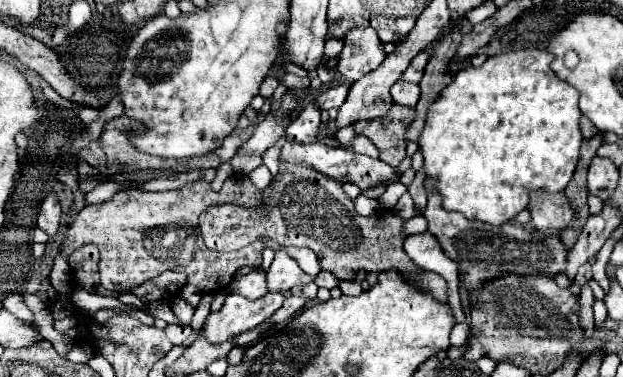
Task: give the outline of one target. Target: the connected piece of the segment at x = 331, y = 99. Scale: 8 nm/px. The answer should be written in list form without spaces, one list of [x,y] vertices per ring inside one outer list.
[[[335,85],[335,87],[329,87],[325,91],[321,91],[315,99],[315,107],[321,109],[321,111],[329,111],[331,107],[341,107],[345,97],[347,97],[347,85]]]

